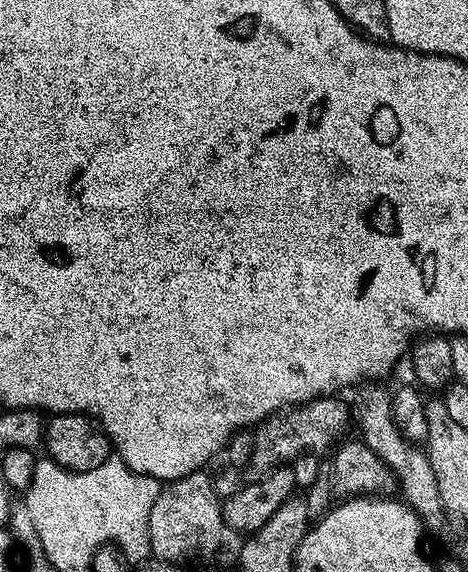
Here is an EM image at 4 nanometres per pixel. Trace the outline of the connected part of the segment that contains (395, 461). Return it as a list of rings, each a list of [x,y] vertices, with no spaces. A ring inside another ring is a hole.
[[[366,392],[356,404],[356,424],[362,427],[360,439],[370,450],[383,460],[402,487],[401,499],[405,500],[419,517],[439,515],[442,512],[440,491],[437,490],[436,474],[432,470],[432,462],[427,456],[427,449],[415,441],[407,440],[405,434],[394,421],[394,409],[389,395],[381,396],[378,392]]]

